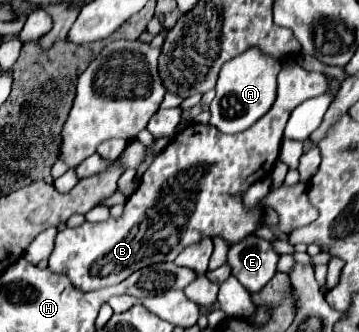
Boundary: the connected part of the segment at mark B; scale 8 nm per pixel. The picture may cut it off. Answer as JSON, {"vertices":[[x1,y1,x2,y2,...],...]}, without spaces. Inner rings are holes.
{"vertices":[[301,65,283,67,277,83,273,107,247,131,227,135,209,123,187,125,171,145,151,161,149,169,141,175,141,185,125,201,119,217,111,217,103,223,85,221,75,229,67,227,57,233,49,269,67,275,73,287,81,291,95,291,121,283,141,267,173,261,187,245,201,237,221,235,233,245,263,223,265,205,279,213,279,227,283,233,315,221,317,211,307,201,309,186,303,181,293,187,283,183,253,209,241,205,241,193,271,173,271,163,279,157,283,129,291,111,305,99,327,91,327,77,323,73,305,71]]}

